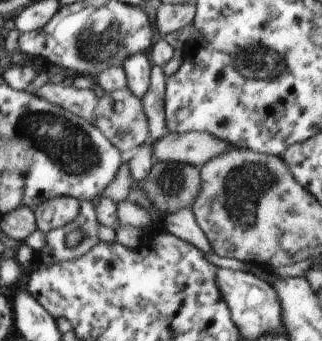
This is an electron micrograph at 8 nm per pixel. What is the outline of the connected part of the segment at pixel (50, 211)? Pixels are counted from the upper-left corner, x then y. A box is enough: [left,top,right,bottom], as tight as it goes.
[34,195,80,234]

